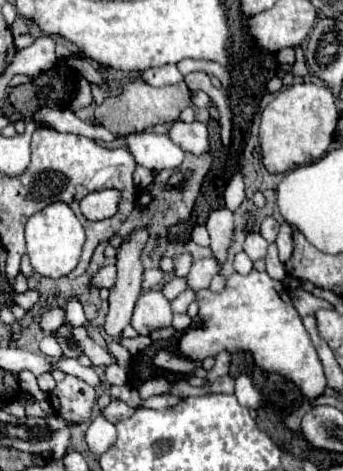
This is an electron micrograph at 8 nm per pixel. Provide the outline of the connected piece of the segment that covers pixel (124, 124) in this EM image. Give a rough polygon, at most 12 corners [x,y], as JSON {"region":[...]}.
{"region":[[125,82],[95,110],[113,134],[173,122],[187,106],[185,82]]}

